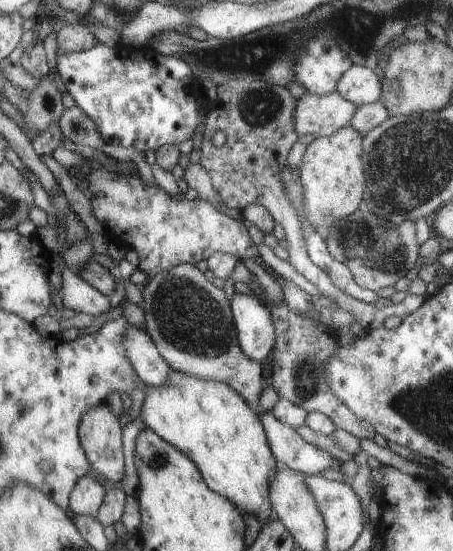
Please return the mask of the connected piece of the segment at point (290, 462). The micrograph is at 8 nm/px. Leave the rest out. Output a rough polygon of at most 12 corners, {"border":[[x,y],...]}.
{"border":[[270,409],[258,414],[276,461],[304,475],[340,459],[310,445]]}

